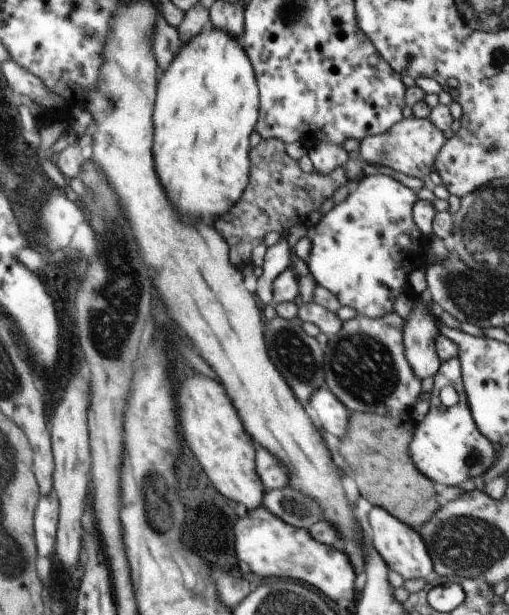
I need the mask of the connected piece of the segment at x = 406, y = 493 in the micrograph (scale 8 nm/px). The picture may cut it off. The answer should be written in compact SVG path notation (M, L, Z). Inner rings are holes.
M351 412L348 431L340 439L338 453L344 459L342 473L351 477L359 493L373 506L386 509L390 515L415 530L422 529L440 509L436 500L439 486L420 474L410 457L410 441L416 424L406 416L398 418L378 414Z

